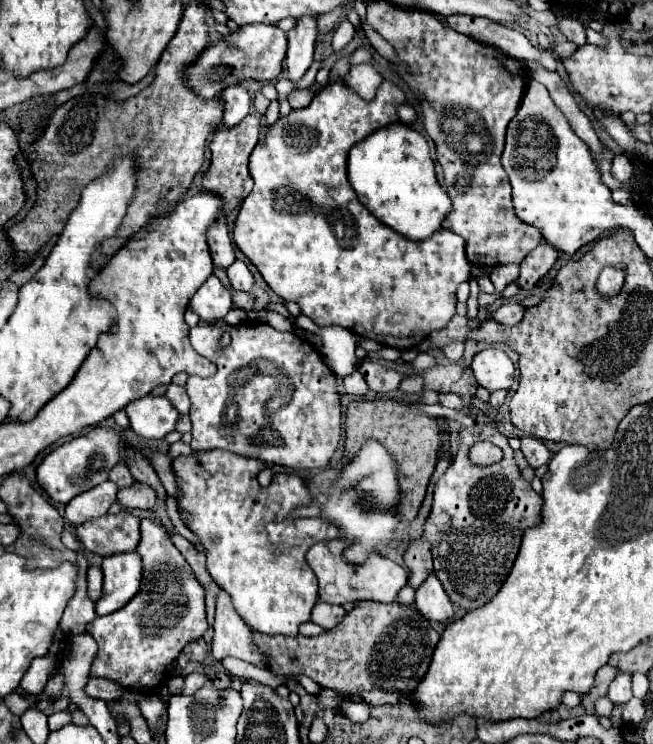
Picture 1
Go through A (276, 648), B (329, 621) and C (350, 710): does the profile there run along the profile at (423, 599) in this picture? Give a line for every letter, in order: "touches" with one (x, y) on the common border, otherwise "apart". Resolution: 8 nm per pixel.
A: touches (423, 614)
B: apart
C: apart

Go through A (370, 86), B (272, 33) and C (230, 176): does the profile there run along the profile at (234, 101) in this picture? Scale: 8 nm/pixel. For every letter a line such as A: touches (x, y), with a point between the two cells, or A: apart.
A: apart
B: touches (229, 87)
C: touches (236, 124)

